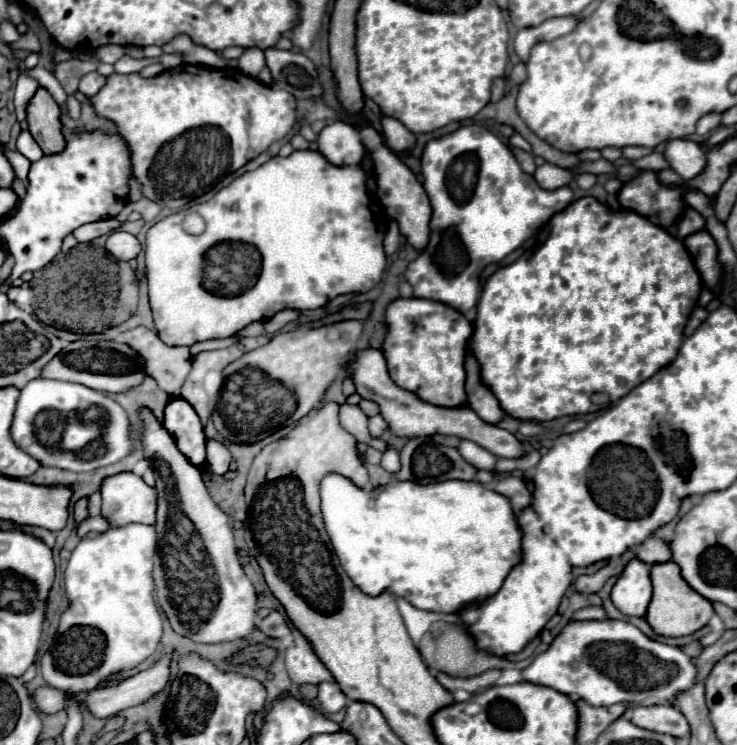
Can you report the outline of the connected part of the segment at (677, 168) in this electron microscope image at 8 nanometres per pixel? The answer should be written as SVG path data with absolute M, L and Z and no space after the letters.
M669 139L663 157L667 157L669 167L683 179L697 177L705 167L703 147L689 139Z

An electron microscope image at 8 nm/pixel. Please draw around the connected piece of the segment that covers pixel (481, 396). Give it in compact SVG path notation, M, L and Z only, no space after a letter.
M471 353L465 359L465 371L467 371L467 381L465 381L467 407L473 409L485 423L497 425L503 419L503 409L499 407L495 395L481 383L479 365Z

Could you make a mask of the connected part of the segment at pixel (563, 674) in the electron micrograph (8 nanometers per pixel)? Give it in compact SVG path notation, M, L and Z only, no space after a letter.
M571 621L555 637L545 653L535 657L535 661L523 669L523 681L553 687L559 693L565 693L573 699L583 699L595 707L613 705L613 703L643 703L645 699L657 699L663 703L675 701L681 691L687 691L695 685L697 667L691 657L687 657L679 647L671 647L659 641L645 637L635 625L627 621Z

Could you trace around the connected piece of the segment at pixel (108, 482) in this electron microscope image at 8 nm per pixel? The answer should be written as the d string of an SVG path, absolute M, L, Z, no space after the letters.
M119 473L107 477L101 485L103 495L103 517L119 527L129 523L155 523L157 495L155 489L149 487L135 473Z

